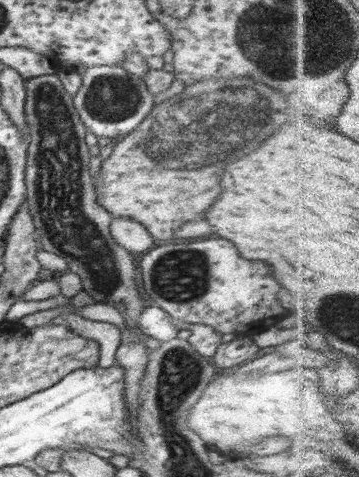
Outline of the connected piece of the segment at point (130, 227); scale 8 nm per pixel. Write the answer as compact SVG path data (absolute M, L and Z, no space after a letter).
M114 218L111 221L109 231L113 239L127 251L146 252L154 246L154 238L146 232L146 227L134 220L122 220L122 218Z

